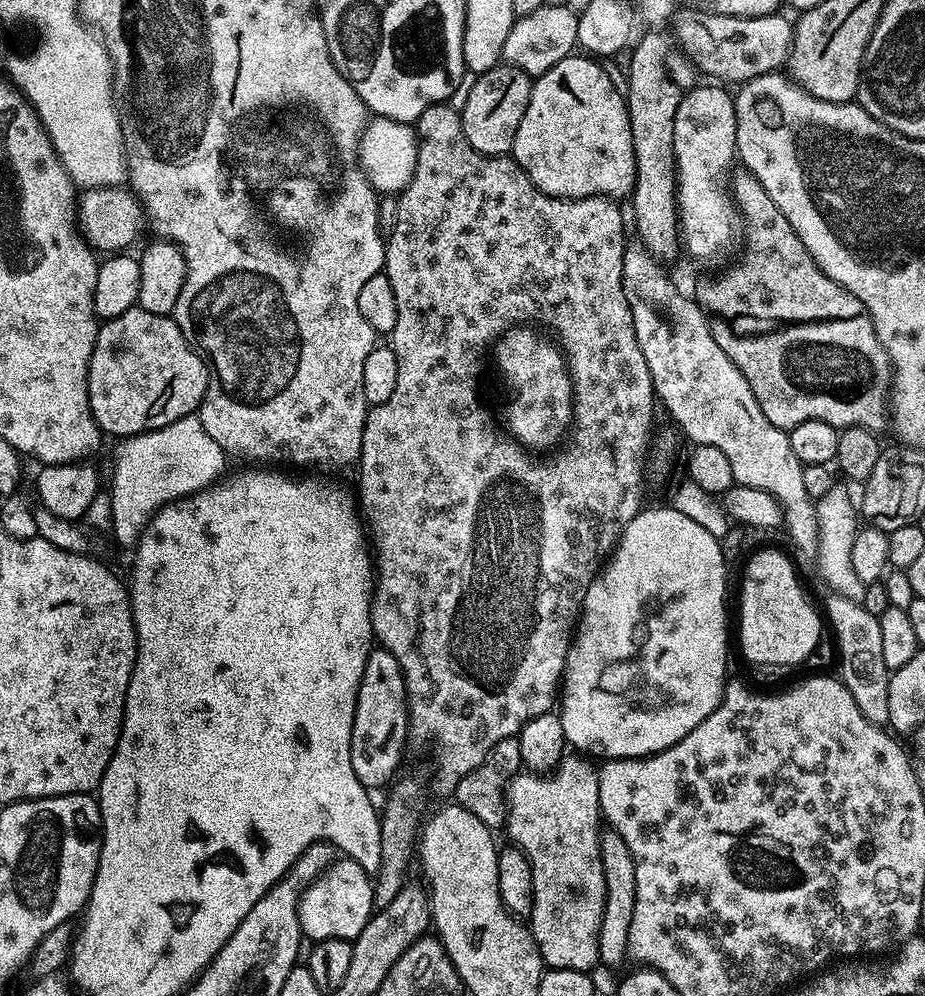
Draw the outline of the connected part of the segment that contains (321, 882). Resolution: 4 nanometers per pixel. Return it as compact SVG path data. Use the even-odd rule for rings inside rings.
M347 858L337 859L300 897L301 933L307 939L309 936L309 941L312 942L329 940L330 938L356 940L358 934L362 934L366 922L370 919L374 911L373 881L373 877L366 870L362 870L362 866L358 866L358 862Z

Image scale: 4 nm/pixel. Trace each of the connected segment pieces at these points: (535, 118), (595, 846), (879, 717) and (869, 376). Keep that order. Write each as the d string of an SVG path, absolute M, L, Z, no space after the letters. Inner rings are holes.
M573 54L562 58L550 70L546 70L542 75L535 77L530 90L530 102L526 106L526 114L522 114L522 122L518 122L518 134L514 134L512 151L510 153L513 160L522 166L522 170L534 182L538 190L542 190L548 196L563 196L565 198L579 198L581 196L607 196L609 198L627 197L636 185L636 163L634 162L634 142L630 134L630 118L628 117L628 105L623 91L616 89L614 81L608 77L608 72L603 68L603 63L597 62L588 54Z
M580 754L565 755L564 758L551 771L541 774L539 771L524 770L512 777L506 793L507 819L506 833L513 845L526 854L526 858L532 867L532 881L534 882L534 906L530 917L530 931L540 951L540 956L548 968L561 968L562 970L578 970L579 972L591 973L592 967L600 964L598 954L598 930L602 926L602 914L606 906L606 874L602 870L602 854L600 842L602 839L602 813L600 799L598 798L598 778L600 777L597 765L591 759Z
M834 591L827 593L828 597L822 604L822 612L832 623L831 635L838 649L838 679L850 690L854 702L866 718L881 726L888 724L890 718L890 678L892 672L886 666L882 655L882 626L879 616L870 614L859 600L851 600ZM836 635L836 636L835 636Z
M870 322L826 324L812 328L715 328L710 323L714 342L726 350L730 362L738 366L746 378L762 414L775 428L791 430L802 422L826 422L838 430L864 428L868 432L883 433L890 420L890 393L894 388L894 369L888 354Z

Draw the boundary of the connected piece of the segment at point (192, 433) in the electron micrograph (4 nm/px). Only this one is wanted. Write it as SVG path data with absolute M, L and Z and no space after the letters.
M196 414L179 419L170 426L160 427L158 430L129 436L121 444L123 445L116 454L112 472L110 516L112 532L117 542L129 548L139 543L141 535L160 510L177 500L187 499L198 492L208 490L220 478L218 476L223 472L224 464L228 462L224 451L218 446L218 442L207 434L199 415Z

